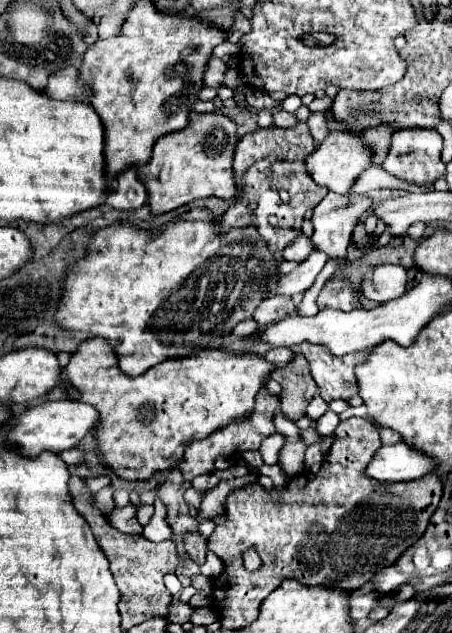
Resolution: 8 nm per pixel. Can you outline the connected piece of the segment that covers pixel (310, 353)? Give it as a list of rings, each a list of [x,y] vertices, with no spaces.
[[[303,343],[299,345],[301,353],[311,365],[311,373],[315,383],[319,385],[321,397],[329,403],[333,399],[349,399],[357,393],[357,383],[355,383],[355,365],[363,363],[365,357],[369,355],[367,351],[361,353],[351,353],[345,357],[333,357],[327,353],[325,347],[321,345],[311,345]]]

